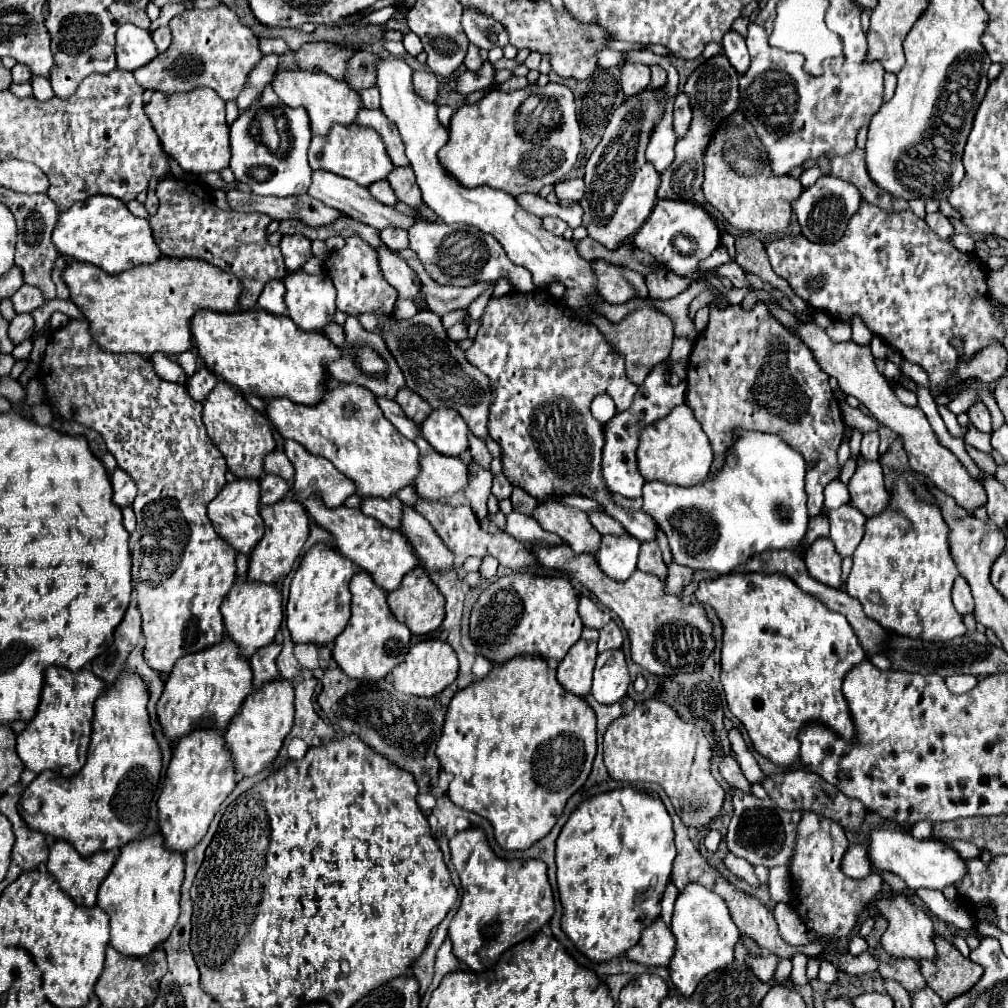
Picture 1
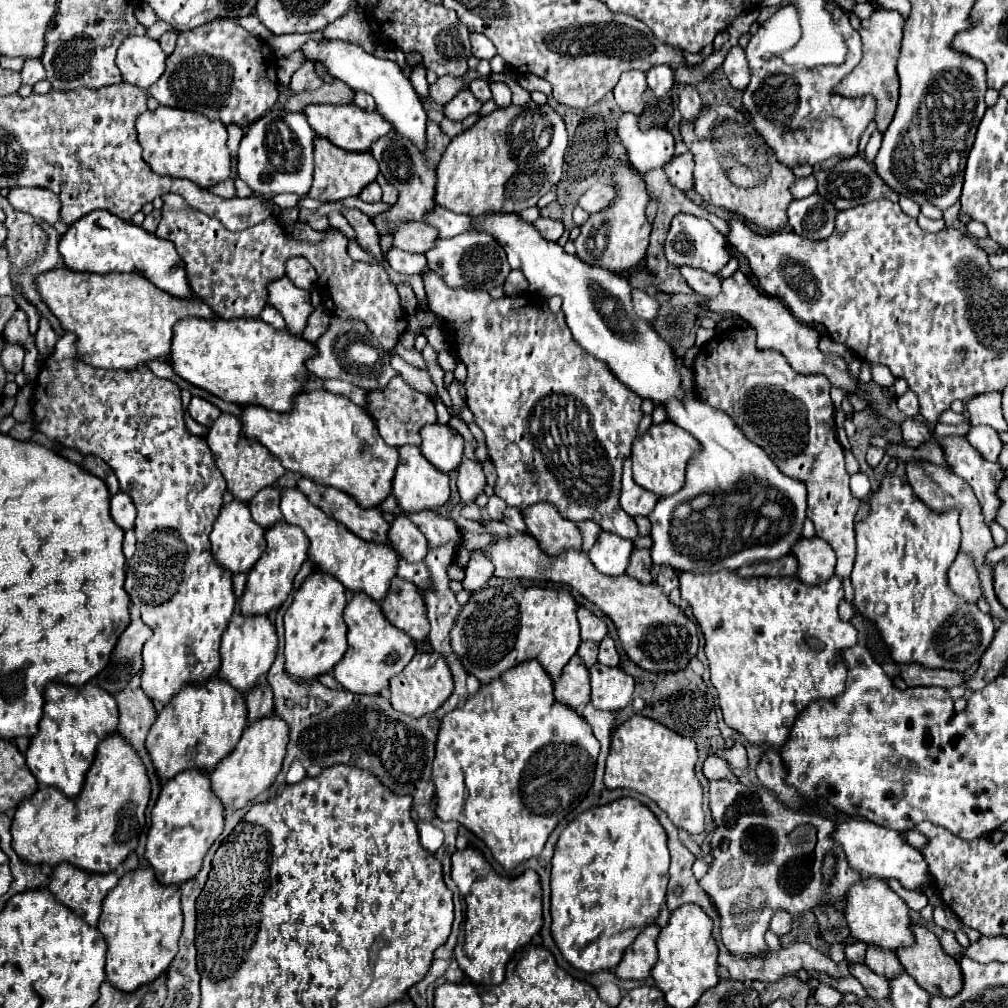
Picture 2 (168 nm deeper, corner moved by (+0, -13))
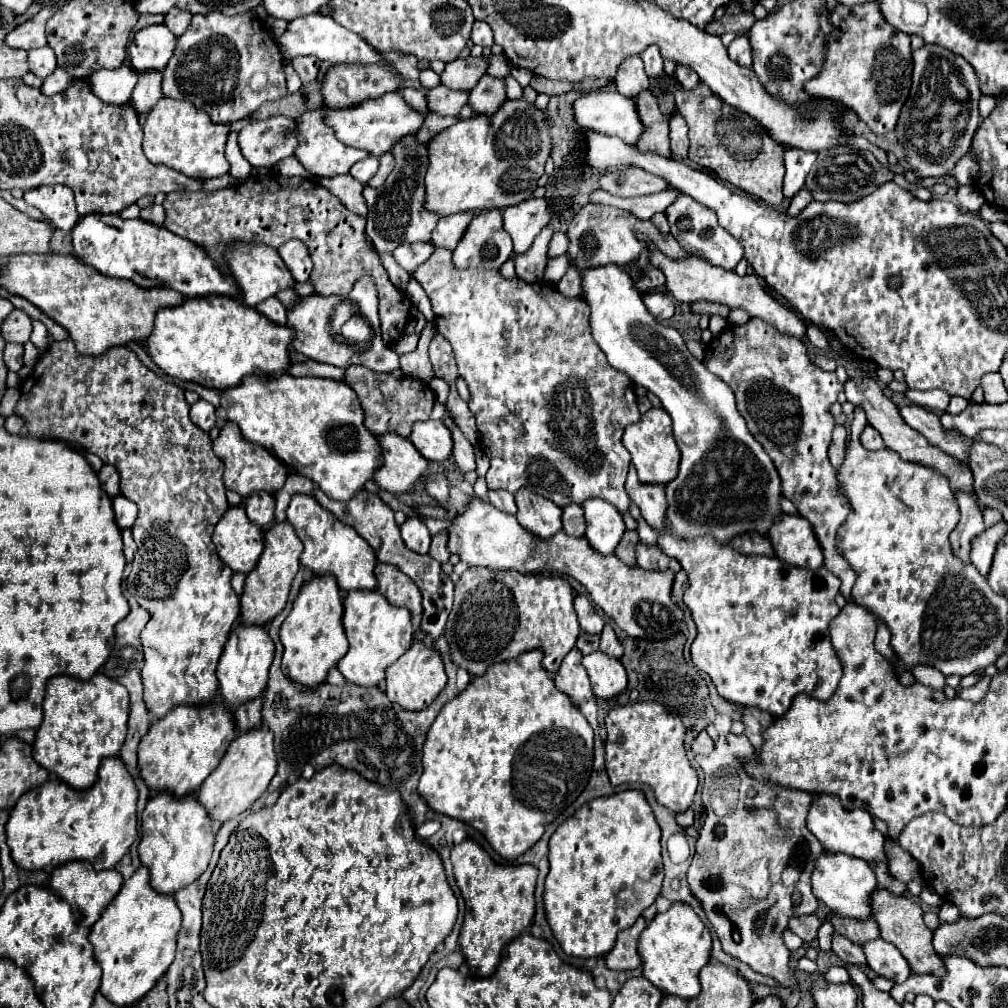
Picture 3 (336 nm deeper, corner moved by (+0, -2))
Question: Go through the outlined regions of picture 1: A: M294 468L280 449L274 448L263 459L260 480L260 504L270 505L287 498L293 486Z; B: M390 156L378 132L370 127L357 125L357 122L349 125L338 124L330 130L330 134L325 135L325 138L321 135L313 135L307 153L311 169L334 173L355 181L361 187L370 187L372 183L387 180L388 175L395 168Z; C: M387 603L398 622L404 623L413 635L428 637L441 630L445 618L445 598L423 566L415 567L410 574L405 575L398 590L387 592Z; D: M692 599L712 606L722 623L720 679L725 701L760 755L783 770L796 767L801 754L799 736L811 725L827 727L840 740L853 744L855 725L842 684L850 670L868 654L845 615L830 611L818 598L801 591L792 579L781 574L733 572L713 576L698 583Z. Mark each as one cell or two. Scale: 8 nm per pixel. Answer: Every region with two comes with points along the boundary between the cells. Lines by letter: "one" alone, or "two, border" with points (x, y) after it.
A: two, border (263, 474), (272, 473), (282, 476), (290, 488)
B: one
C: one
D: one

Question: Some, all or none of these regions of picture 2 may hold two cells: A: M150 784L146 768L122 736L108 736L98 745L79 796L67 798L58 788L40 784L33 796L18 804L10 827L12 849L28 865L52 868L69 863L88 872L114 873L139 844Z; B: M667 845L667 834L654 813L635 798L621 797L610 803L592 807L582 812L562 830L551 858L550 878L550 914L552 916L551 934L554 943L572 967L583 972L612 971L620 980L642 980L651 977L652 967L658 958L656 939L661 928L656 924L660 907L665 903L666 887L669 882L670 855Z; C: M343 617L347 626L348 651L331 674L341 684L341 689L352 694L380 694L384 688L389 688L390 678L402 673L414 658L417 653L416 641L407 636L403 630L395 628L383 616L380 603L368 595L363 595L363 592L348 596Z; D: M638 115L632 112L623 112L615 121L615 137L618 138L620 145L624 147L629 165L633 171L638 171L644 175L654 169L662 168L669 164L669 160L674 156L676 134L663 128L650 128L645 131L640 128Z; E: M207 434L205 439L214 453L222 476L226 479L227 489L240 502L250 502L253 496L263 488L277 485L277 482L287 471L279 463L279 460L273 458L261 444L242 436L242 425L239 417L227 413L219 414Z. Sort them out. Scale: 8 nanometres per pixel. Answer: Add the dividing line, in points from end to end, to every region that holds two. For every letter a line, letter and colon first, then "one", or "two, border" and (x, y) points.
A: one
B: two, border (655, 923), (644, 927), (634, 937), (624, 949), (619, 962), (610, 970)
C: one
D: one
E: one

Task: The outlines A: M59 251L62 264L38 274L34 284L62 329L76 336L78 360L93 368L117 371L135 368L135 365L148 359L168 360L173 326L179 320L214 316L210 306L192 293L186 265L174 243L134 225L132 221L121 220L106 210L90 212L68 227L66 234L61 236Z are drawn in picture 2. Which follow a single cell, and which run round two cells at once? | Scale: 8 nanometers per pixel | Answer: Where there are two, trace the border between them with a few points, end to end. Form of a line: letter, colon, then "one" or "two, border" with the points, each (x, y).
A: two, border (62, 264), (80, 273), (134, 272), (176, 297), (195, 297)

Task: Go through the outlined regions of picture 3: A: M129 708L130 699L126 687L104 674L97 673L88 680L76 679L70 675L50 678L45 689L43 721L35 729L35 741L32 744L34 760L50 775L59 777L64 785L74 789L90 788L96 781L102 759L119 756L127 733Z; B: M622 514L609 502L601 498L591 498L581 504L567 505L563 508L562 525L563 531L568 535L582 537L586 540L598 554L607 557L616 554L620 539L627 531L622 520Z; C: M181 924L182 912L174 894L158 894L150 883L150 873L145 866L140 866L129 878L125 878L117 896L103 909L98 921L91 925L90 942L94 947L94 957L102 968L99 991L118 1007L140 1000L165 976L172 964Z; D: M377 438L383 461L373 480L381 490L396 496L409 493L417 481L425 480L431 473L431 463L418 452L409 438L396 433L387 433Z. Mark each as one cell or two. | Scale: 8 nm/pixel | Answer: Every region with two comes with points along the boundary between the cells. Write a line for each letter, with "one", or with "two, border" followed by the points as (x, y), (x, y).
A: one
B: two, border (581, 504), (582, 518), (585, 522), (585, 535)
C: one
D: one

